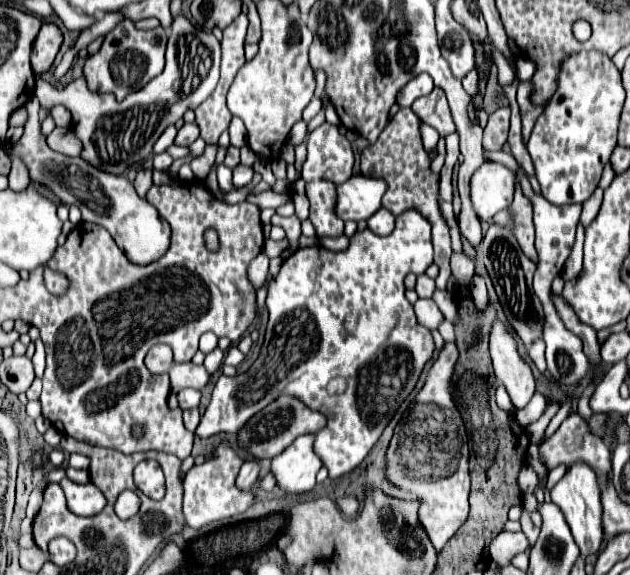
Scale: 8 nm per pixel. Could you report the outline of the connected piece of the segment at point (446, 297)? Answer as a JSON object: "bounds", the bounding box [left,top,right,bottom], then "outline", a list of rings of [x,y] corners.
{"bounds":[432,290,460,324],"outline":[[[436,290],[434,296],[432,296],[432,300],[438,304],[438,308],[442,310],[442,314],[444,314],[446,320],[450,320],[452,324],[458,324],[458,322],[460,322],[454,294],[450,294],[450,292],[446,292],[446,290]]]}

